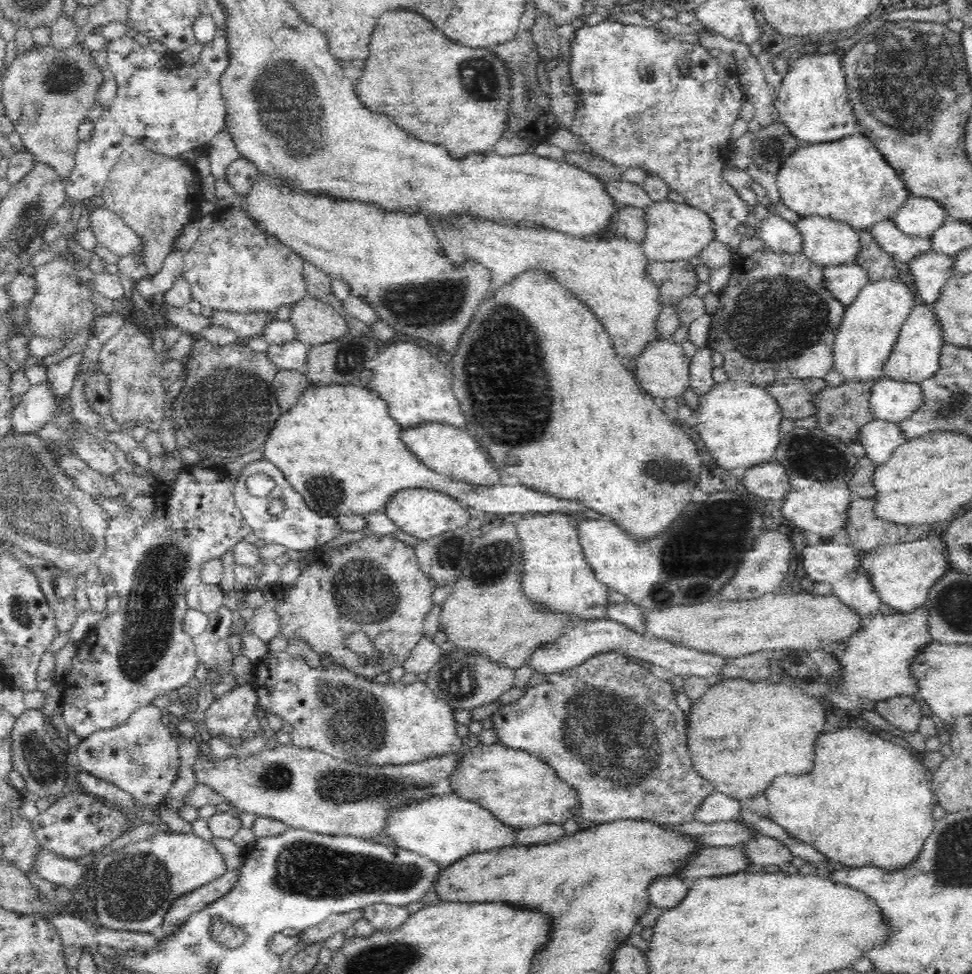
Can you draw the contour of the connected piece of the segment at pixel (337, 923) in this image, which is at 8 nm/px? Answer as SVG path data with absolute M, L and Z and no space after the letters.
M364 909L352 910L348 913L332 914L332 916L324 920L324 922L302 931L302 933L304 933L304 942L314 944L318 941L332 938L332 936L336 936L336 934L342 934L345 930L348 930L348 927L352 928L358 920L364 919L364 916L366 916Z

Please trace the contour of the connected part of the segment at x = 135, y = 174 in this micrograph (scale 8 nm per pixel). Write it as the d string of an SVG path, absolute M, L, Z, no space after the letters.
M123 134L120 144L123 145L122 156L112 167L100 192L100 207L117 214L124 223L144 235L148 244L144 262L147 277L152 278L162 270L183 227L190 222L190 208L200 192L200 178L188 163L148 152L135 136Z

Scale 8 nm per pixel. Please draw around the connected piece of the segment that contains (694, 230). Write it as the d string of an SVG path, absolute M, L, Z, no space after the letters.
M672 200L655 201L648 209L648 236L642 242L651 260L689 261L701 256L718 239L716 223L707 210Z

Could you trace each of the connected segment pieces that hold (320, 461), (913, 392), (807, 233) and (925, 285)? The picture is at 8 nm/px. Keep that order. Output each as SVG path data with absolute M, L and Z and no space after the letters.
M357 384L346 386L310 386L300 396L300 402L292 412L283 413L278 418L276 429L268 438L262 451L264 457L282 468L294 489L302 493L308 507L320 516L340 518L350 515L370 515L384 513L388 502L400 490L429 488L448 491L452 497L460 499L464 506L472 506L482 512L492 514L524 514L524 512L557 513L565 512L580 516L590 512L592 507L578 498L560 497L554 493L530 488L522 482L505 482L496 486L474 486L446 473L439 473L428 467L424 459L418 457L405 442L405 429L392 417L391 406L374 391Z
M886 376L878 379L872 394L876 418L902 423L920 412L926 404L922 383L897 381Z
M802 217L796 227L804 233L804 253L825 267L856 265L862 252L860 230L828 217Z
M930 251L914 258L909 265L923 304L936 305L943 294L944 286L947 286L948 279L952 278L955 272L955 255Z

